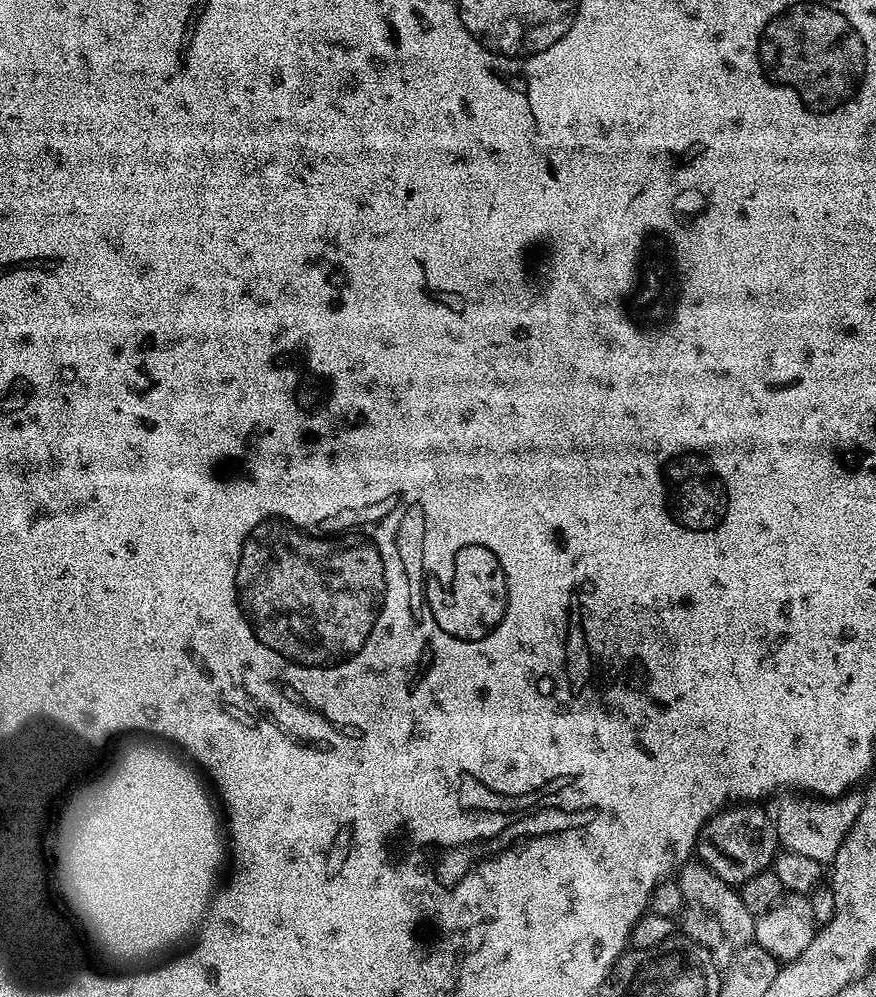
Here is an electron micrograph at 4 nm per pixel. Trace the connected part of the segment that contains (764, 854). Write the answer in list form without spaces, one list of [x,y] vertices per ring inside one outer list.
[[[737,802],[708,819],[700,830],[694,852],[699,863],[718,874],[722,882],[741,886],[759,872],[771,869],[779,848],[780,839],[776,836],[773,817],[769,813],[767,816],[755,803]]]

